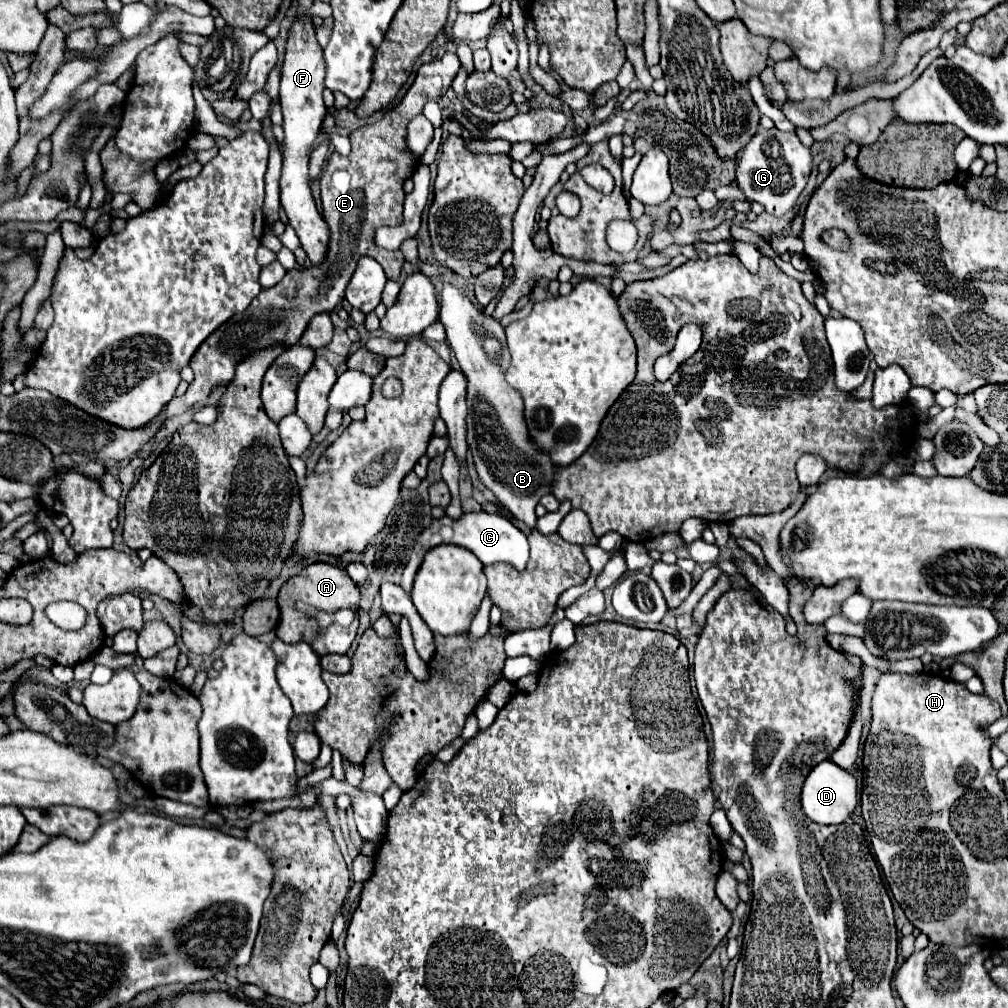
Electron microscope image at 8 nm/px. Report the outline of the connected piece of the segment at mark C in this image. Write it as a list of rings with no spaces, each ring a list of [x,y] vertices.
[[[463,512],[459,520],[453,520],[449,516],[443,516],[439,520],[433,520],[429,528],[423,530],[423,534],[419,536],[411,560],[403,570],[403,580],[401,580],[401,588],[409,594],[411,586],[413,586],[413,578],[415,572],[425,556],[427,550],[431,550],[433,546],[439,544],[457,544],[463,546],[467,550],[471,550],[483,564],[493,564],[493,562],[509,562],[513,564],[517,570],[523,570],[529,558],[529,544],[527,544],[527,536],[517,530],[507,518],[499,516],[499,514],[489,514],[489,512]]]

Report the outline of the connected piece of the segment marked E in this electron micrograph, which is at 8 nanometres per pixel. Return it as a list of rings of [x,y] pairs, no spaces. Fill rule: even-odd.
[[[449,52],[443,58],[423,64],[413,86],[397,108],[389,110],[383,120],[351,132],[349,140],[353,150],[349,156],[341,156],[337,152],[329,156],[329,162],[321,176],[323,218],[331,230],[331,242],[325,262],[321,266],[303,268],[301,272],[287,272],[277,286],[261,290],[259,298],[255,298],[243,314],[233,316],[229,322],[217,328],[193,354],[189,366],[193,368],[195,378],[181,398],[173,398],[171,404],[167,404],[165,418],[191,410],[193,404],[207,398],[215,386],[229,384],[235,374],[235,364],[251,352],[267,348],[271,344],[297,344],[315,314],[331,312],[343,300],[345,286],[355,272],[355,264],[361,256],[375,258],[383,266],[389,280],[399,278],[399,260],[401,266],[405,262],[403,252],[379,248],[375,244],[375,230],[381,226],[399,226],[403,222],[403,182],[405,178],[411,178],[417,164],[421,164],[421,160],[407,150],[407,124],[413,116],[423,112],[423,106],[429,100],[439,102],[443,98],[459,68],[459,58]]]

